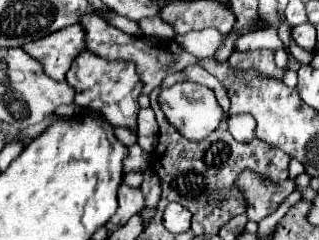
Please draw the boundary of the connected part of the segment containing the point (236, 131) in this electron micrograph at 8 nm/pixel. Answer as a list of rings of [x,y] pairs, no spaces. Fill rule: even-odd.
[[[229,115],[227,127],[237,141],[255,139],[255,119],[251,115]]]

